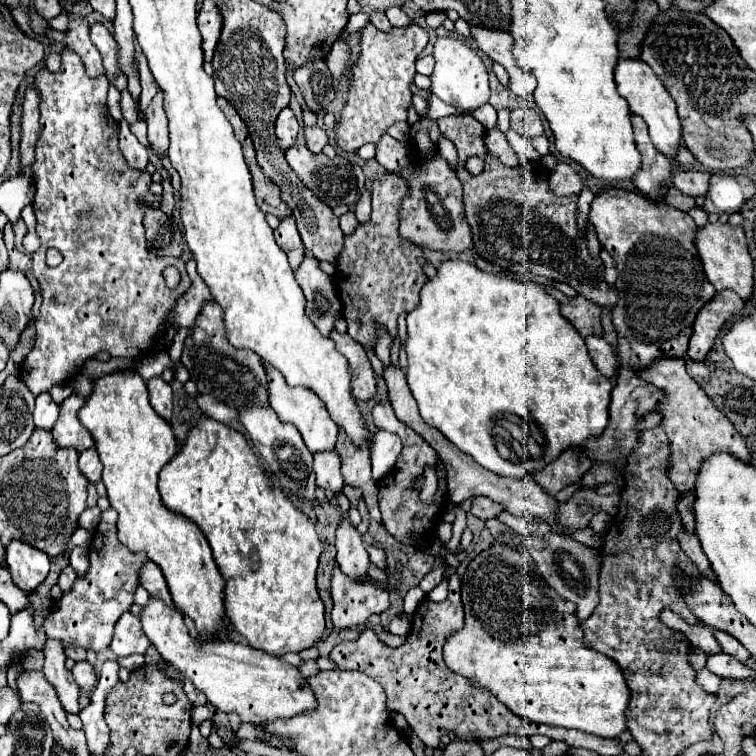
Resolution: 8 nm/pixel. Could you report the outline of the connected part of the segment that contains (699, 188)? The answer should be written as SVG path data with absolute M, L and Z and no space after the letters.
M678 169L674 173L674 187L680 189L684 195L690 195L690 197L702 197L708 193L708 187L710 187L710 173L708 171L682 171Z

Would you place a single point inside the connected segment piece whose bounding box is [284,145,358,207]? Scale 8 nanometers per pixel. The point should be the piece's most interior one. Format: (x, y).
(333, 180)

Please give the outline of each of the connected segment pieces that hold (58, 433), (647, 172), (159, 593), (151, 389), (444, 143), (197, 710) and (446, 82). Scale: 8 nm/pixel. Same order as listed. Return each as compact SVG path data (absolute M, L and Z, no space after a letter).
M70 395L60 405L60 417L52 429L54 443L58 447L62 447L62 449L74 447L78 453L82 453L94 445L92 435L80 425L80 421L76 417L82 405L84 405L84 397L78 397L78 395Z
M632 115L632 125L634 125L636 145L642 153L642 169L638 171L638 175L634 175L634 185L642 193L646 193L648 197L662 199L666 181L670 177L670 171L672 171L672 163L662 153L658 153L654 149L654 145L650 143L648 127L646 127L642 117Z
M148 561L148 563L144 565L140 577L142 577L142 587L144 587L152 597L158 597L158 599L162 599L162 601L168 603L168 605L174 605L174 601L172 601L172 597L170 597L170 591L168 591L168 585L166 585L166 581L164 581L162 569L160 569L156 563Z
M160 377L148 381L148 393L150 393L150 405L154 411L170 421L172 419L172 389L168 383L164 383Z
M442 137L442 141L440 141L440 147L438 147L438 153L442 153L444 155L444 159L456 169L456 165L458 165L458 155L456 155L456 147L446 139L446 137Z
M207 705L193 707L191 712L192 724L199 726L207 717L212 717L213 715L214 710Z
M440 37L434 45L434 59L436 67L432 73L432 93L440 97L444 103L452 105L458 115L472 113L474 109L482 107L490 97L490 85L488 85L488 69L480 61L480 57L464 45L460 39L454 37Z

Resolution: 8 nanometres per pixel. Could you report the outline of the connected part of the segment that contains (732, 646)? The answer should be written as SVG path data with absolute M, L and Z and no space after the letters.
M714 631L714 637L720 641L724 653L728 653L728 655L740 659L740 661L750 659L750 653L746 653L746 649L744 649L744 647L740 645L740 642L736 641L732 635L726 635L724 631Z

